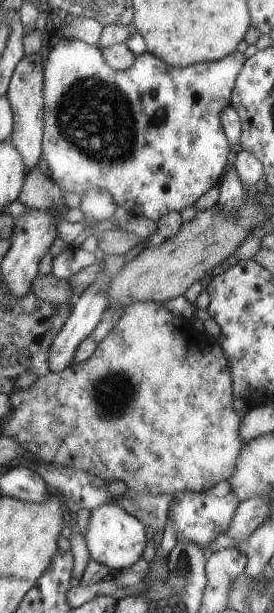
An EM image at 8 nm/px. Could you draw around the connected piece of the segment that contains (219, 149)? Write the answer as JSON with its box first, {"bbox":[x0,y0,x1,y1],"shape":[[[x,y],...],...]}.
{"bbox":[43,38,244,222],"shape":[[[61,38],[50,49],[44,63],[43,154],[46,165],[50,169],[50,179],[62,191],[76,193],[80,197],[94,186],[108,190],[117,205],[127,209],[132,218],[142,215],[142,217],[147,217],[155,222],[169,211],[177,211],[179,213],[184,207],[193,205],[196,199],[205,191],[208,191],[211,187],[218,186],[226,171],[226,167],[228,167],[228,156],[234,151],[227,136],[224,135],[223,126],[219,120],[219,113],[220,110],[230,103],[235,79],[243,67],[244,60],[244,55],[236,50],[219,60],[193,63],[190,66],[177,68],[169,66],[151,53],[144,52],[135,56],[135,62],[130,67],[116,70],[106,63],[100,47],[80,40]]]}

